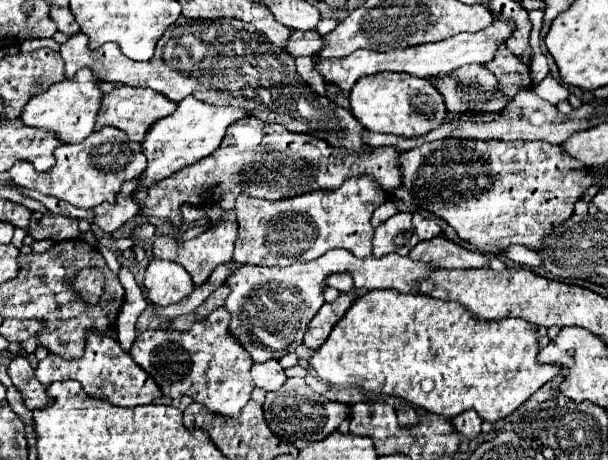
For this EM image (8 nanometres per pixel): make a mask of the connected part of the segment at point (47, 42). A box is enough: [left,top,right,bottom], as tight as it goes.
[18,38,60,52]

